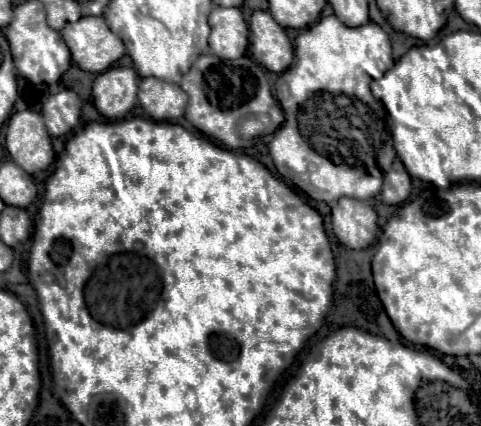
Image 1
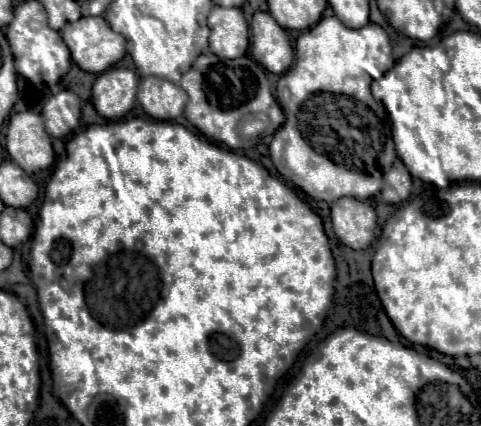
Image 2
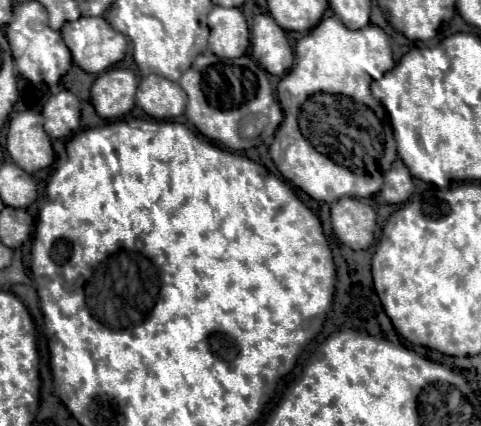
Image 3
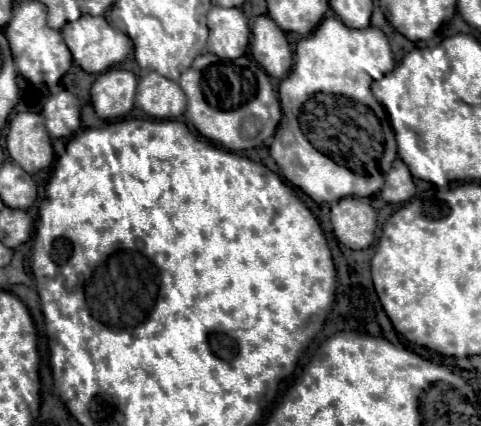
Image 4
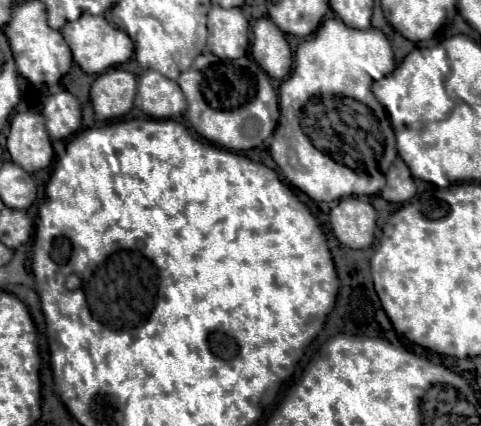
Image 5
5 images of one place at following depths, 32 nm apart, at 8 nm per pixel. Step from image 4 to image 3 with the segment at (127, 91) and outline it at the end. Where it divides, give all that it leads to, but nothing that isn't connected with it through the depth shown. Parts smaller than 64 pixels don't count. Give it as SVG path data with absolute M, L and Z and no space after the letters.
M110 68L92 84L92 104L96 114L105 120L124 117L134 106L138 78L132 70Z

